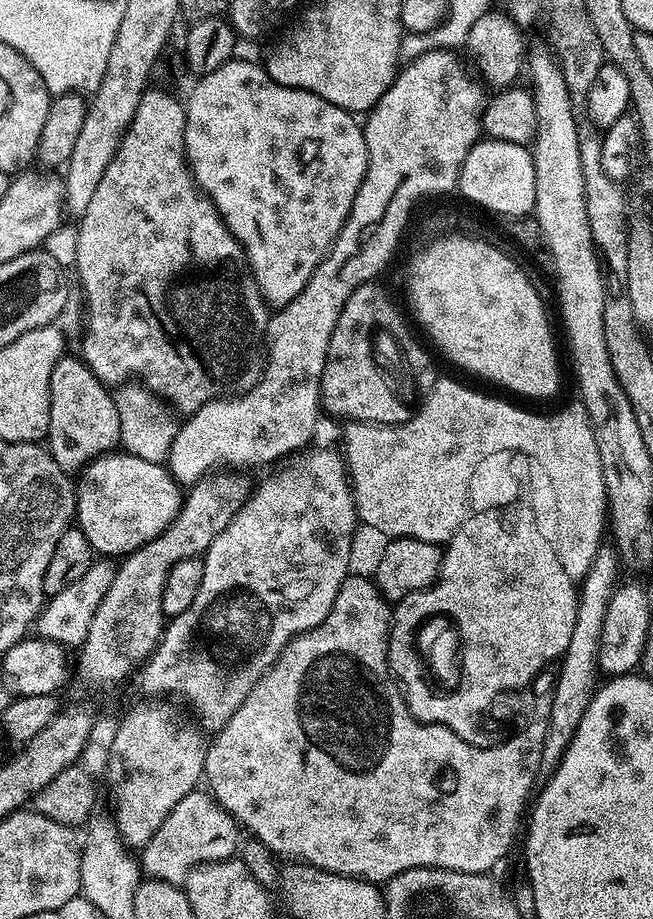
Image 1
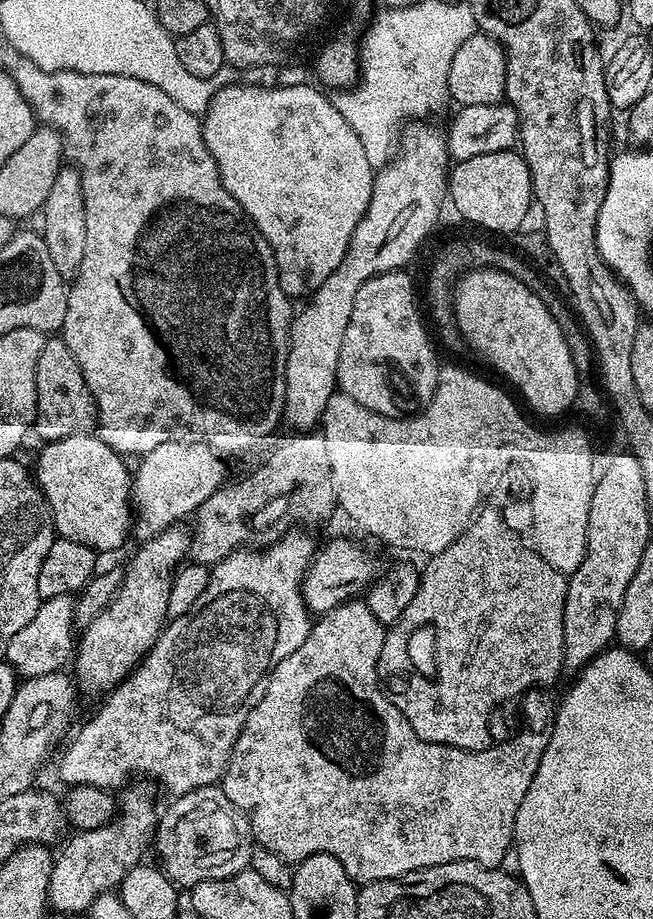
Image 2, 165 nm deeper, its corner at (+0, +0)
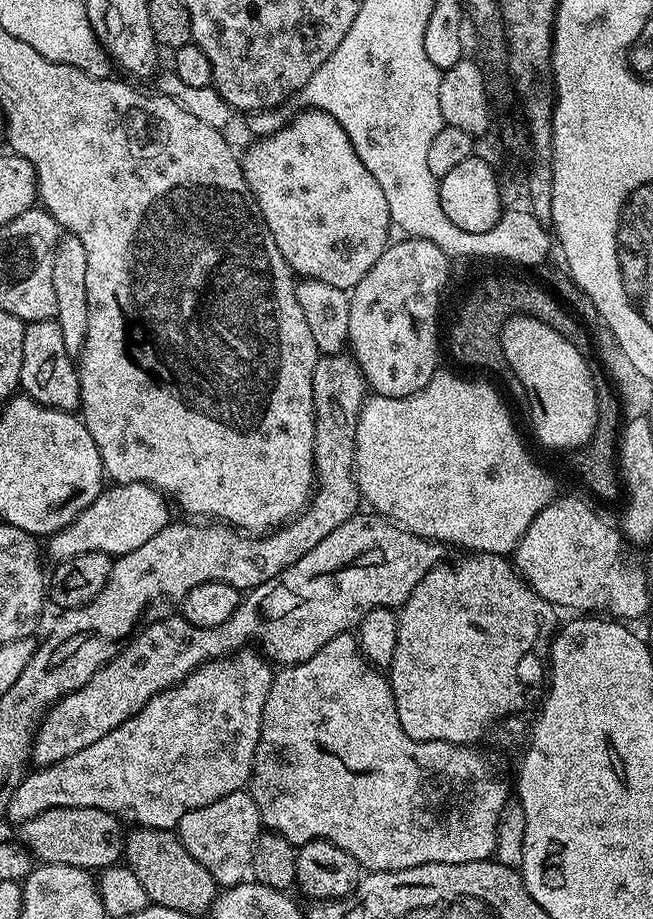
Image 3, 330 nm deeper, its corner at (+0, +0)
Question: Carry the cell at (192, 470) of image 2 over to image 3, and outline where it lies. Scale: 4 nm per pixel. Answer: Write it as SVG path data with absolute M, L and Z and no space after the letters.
M113 483L105 487L90 506L86 506L74 522L47 537L48 552L56 562L87 552L105 552L113 558L130 554L130 550L138 550L138 546L150 542L158 530L170 523L167 503L165 493L151 484Z

